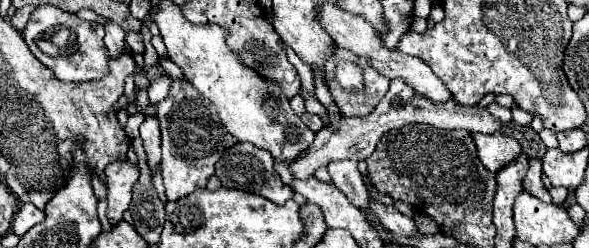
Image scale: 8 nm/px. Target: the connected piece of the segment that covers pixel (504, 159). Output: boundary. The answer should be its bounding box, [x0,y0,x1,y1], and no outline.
[471,133,521,173]

